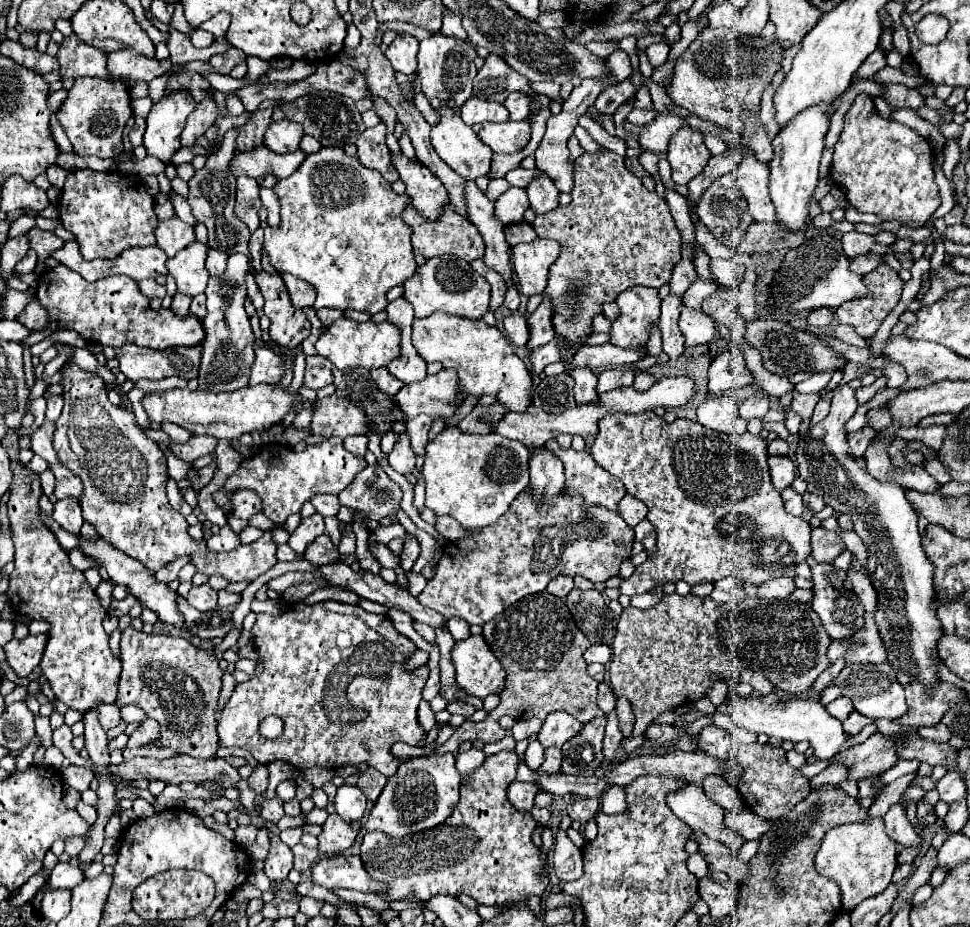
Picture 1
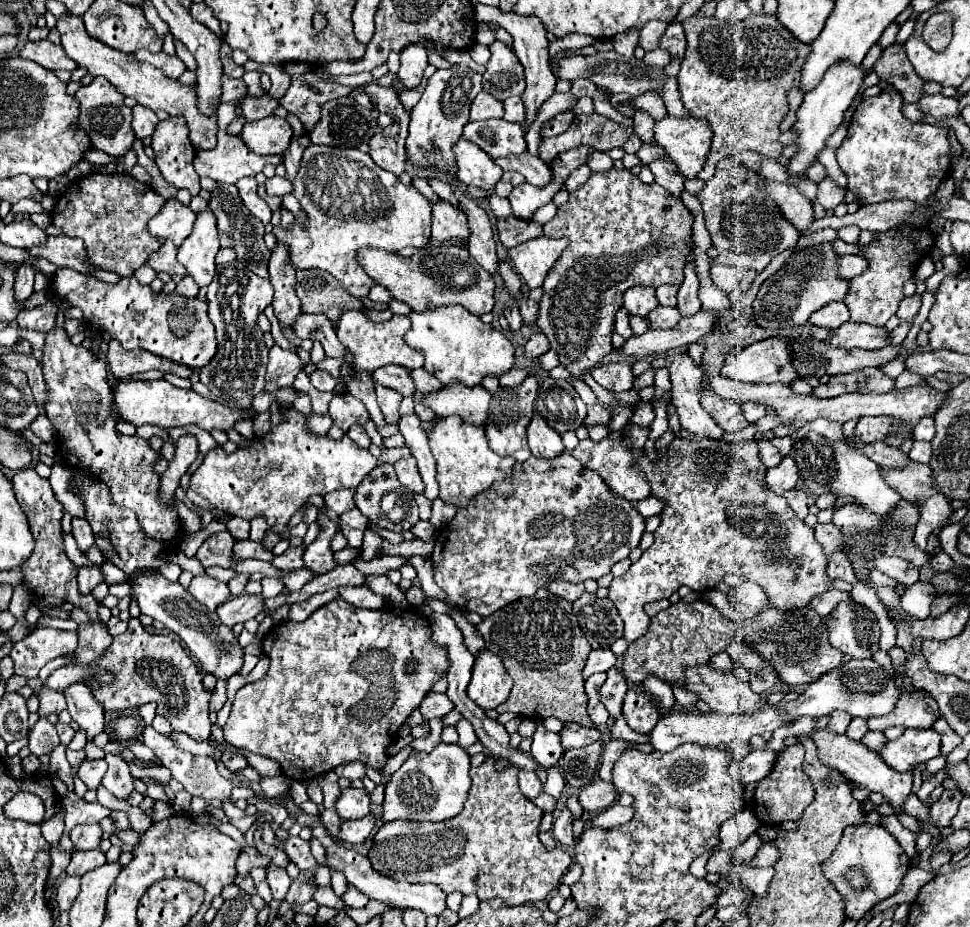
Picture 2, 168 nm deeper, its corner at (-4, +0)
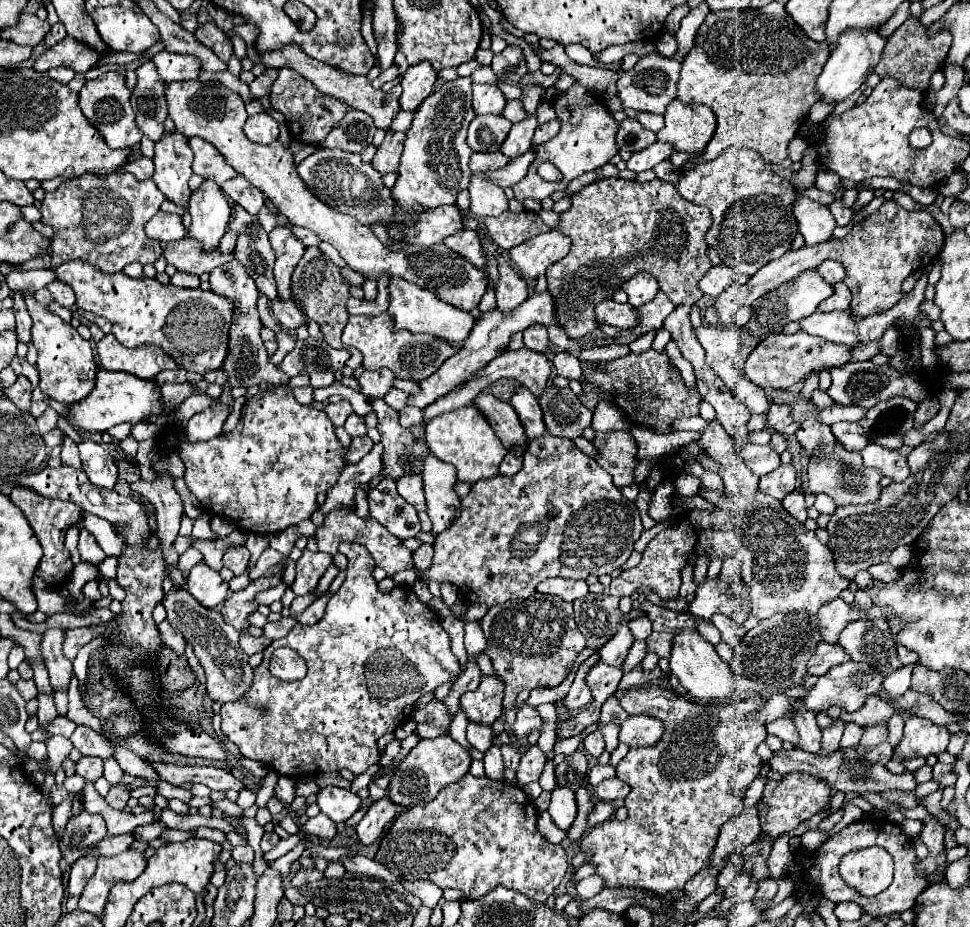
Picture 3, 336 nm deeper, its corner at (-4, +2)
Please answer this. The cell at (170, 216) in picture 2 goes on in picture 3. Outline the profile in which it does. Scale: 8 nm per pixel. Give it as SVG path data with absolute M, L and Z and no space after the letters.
M157 212L147 224L145 224L145 232L149 238L153 240L163 240L163 242L171 242L171 240L181 240L187 236L187 230L183 226L181 216L177 214L167 214L167 212Z

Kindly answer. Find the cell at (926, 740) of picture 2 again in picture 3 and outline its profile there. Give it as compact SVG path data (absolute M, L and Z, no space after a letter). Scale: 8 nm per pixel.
M911 716L905 724L903 740L899 742L899 746L895 746L895 758L899 762L905 762L917 756L941 754L949 744L949 736L951 734L945 726L935 726L925 718Z

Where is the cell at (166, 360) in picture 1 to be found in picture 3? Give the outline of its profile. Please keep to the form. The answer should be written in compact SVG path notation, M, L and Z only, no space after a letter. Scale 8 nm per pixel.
M105 334L101 342L95 344L99 366L105 370L121 370L133 376L151 380L161 370L177 370L179 366L171 356L167 356L159 346L137 346L127 348L117 342L113 334Z

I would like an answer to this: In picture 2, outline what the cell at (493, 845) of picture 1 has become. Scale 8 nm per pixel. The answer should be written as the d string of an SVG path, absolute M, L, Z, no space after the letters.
M487 758L487 760L483 762L483 766L479 766L479 768L471 768L471 780L473 780L473 786L471 786L471 790L469 790L467 806L465 806L463 812L457 814L455 818L449 818L449 820L443 820L443 822L435 822L435 824L433 824L433 822L415 822L415 820L393 820L393 822L385 822L385 824L377 830L377 834L375 834L375 838L373 838L373 846L371 846L369 854L367 854L369 860L371 860L371 864L373 864L373 868L379 870L379 872L385 874L385 876L395 878L395 880L415 882L415 884L431 882L431 884L439 886L445 894L451 894L451 892L477 894L479 900L491 900L491 898L499 896L499 898L503 898L509 906L515 906L515 904L533 904L533 902L545 900L547 894L549 894L551 890L555 890L555 888L561 884L563 874L567 872L569 864L573 862L571 854L569 854L567 850L563 850L563 848L545 850L545 846L543 846L541 840L537 838L537 834L539 834L539 822L541 822L541 818L543 818L543 810L537 808L531 800L527 800L527 798L521 794L517 782L515 782L515 766L507 766L507 770L497 772L497 770L495 770L495 762L493 762L491 758Z

